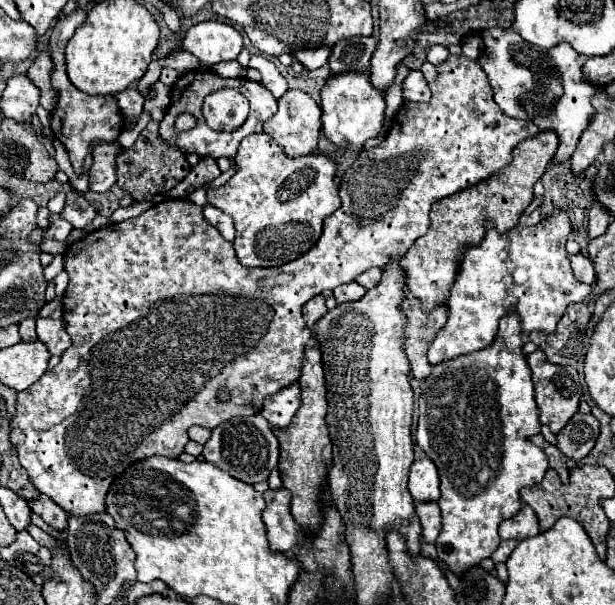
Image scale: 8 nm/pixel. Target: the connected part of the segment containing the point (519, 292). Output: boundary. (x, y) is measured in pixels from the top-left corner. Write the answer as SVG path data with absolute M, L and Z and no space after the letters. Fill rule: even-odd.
M555 210L553 214L549 214L545 220L541 220L535 226L525 226L525 228L515 226L505 234L499 234L491 222L487 222L485 226L487 228L485 228L483 242L479 246L473 246L473 248L469 246L467 250L463 250L463 256L461 256L463 260L459 260L457 278L451 286L451 296L447 300L449 318L445 326L437 332L437 336L433 338L427 350L427 358L431 364L437 364L437 362L443 362L467 352L475 352L479 348L487 348L487 344L491 344L491 340L495 338L499 318L511 310L515 310L521 316L521 326L525 332L533 332L533 330L553 332L559 318L567 310L567 306L571 302L583 302L587 299L587 294L591 292L591 286L579 282L573 276L573 270L569 266L565 242L567 242L567 236L571 234L571 222L569 222L567 212ZM517 268L525 270L527 278L513 278L517 276Z

